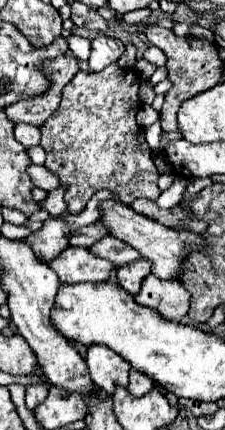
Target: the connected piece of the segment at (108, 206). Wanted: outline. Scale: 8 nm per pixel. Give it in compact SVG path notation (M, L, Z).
M104 200L100 202L100 222L108 228L110 236L126 242L128 246L132 246L134 250L140 252L142 258L150 260L152 262L152 274L162 278L162 280L174 280L178 278L178 272L180 272L180 264L182 264L182 258L186 256L186 246L188 244L204 244L202 238L198 234L190 234L190 232L176 232L172 228L166 228L154 220L146 220L146 216L134 212L130 206L124 206L116 200Z

